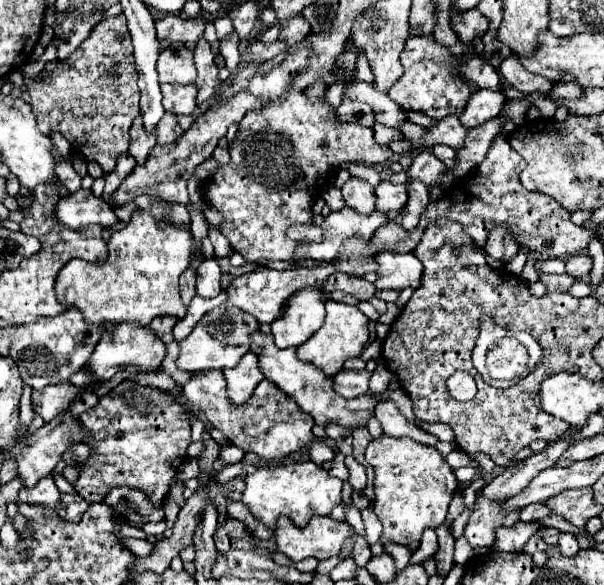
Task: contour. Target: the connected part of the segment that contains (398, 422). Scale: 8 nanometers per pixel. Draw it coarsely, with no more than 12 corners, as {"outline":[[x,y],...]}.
{"outline":[[393,400],[375,406],[375,418],[395,438],[437,444],[437,436],[417,428]]}

